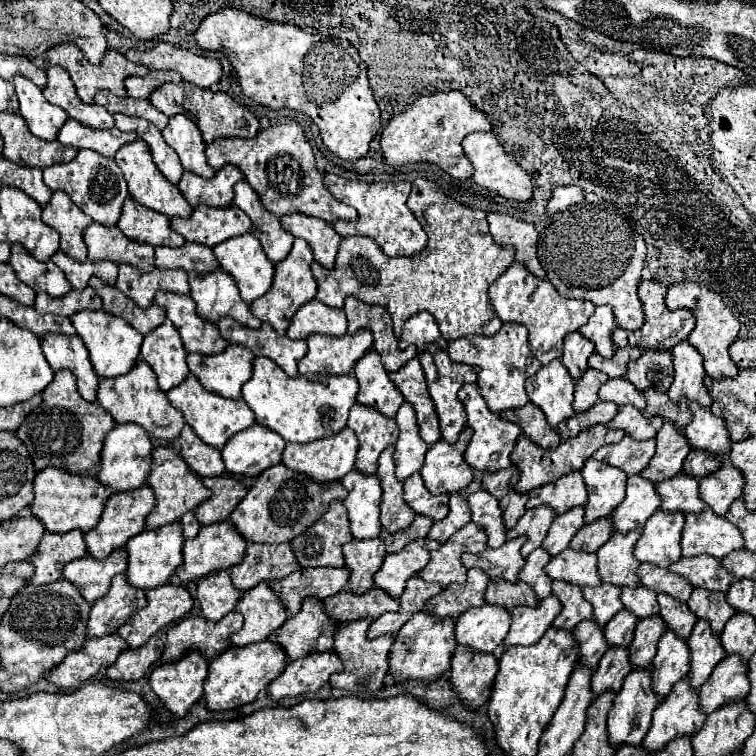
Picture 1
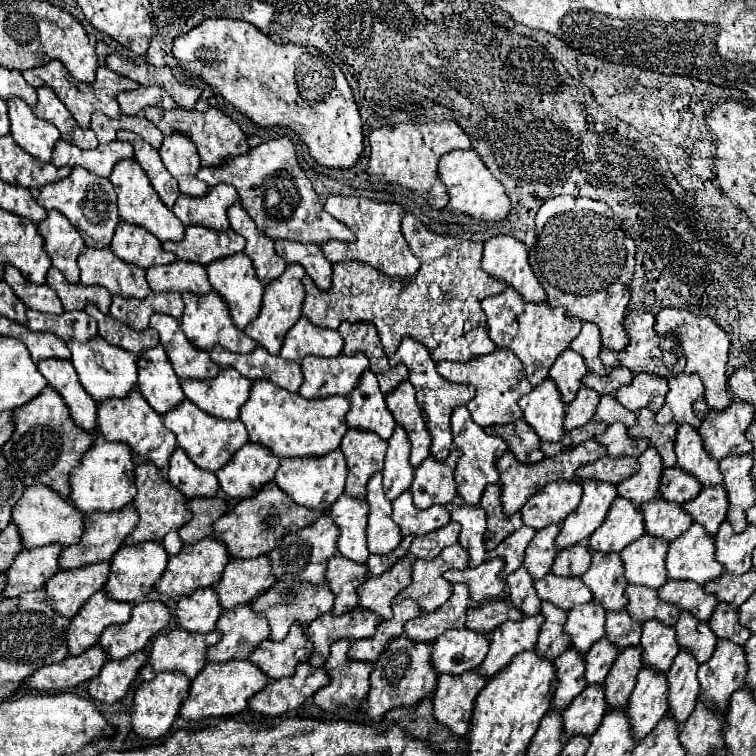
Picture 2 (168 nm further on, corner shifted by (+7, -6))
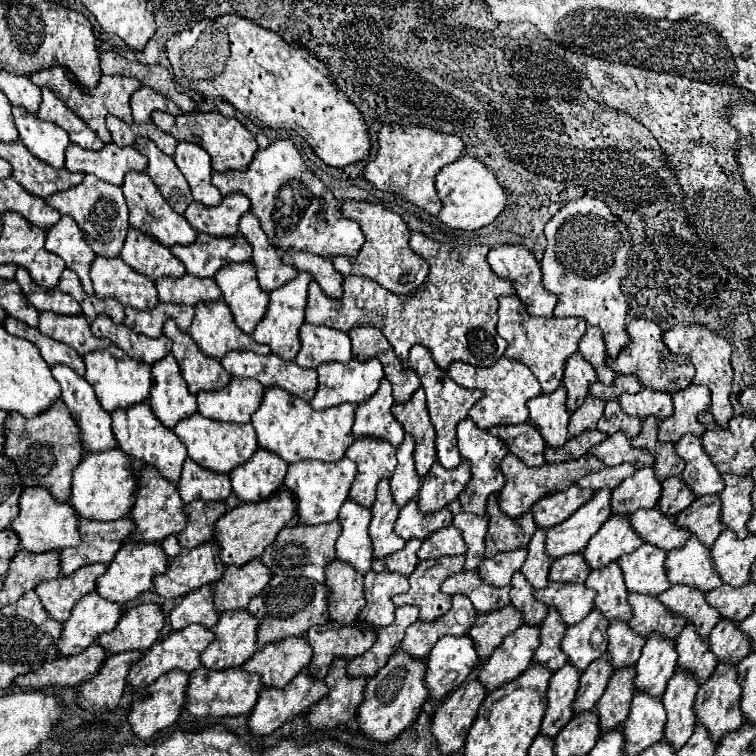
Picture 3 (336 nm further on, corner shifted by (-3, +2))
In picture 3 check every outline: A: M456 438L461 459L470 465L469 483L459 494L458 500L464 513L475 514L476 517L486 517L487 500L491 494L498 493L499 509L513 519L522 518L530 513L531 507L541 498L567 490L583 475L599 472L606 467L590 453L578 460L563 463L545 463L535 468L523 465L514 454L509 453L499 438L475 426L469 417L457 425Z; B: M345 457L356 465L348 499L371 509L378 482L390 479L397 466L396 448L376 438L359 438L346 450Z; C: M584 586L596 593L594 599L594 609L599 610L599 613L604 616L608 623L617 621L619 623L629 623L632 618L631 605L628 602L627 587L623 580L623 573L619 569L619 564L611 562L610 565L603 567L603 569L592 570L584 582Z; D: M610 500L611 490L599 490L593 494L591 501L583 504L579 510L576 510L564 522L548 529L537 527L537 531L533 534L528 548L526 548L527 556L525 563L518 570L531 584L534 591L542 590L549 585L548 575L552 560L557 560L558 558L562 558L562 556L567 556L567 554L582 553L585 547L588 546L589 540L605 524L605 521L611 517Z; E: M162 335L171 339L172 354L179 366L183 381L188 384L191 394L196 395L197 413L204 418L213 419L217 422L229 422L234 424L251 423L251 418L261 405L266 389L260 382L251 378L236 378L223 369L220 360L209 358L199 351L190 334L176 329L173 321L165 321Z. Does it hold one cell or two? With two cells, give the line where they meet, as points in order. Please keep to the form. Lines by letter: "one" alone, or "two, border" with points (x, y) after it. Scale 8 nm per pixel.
A: two, border (508, 452), (500, 460), (499, 464), (504, 484), (498, 493)
B: one
C: one
D: two, border (546, 529), (543, 533), (544, 552), (551, 560)
E: two, border (232, 377), (220, 389), (209, 392), (202, 391), (195, 394)

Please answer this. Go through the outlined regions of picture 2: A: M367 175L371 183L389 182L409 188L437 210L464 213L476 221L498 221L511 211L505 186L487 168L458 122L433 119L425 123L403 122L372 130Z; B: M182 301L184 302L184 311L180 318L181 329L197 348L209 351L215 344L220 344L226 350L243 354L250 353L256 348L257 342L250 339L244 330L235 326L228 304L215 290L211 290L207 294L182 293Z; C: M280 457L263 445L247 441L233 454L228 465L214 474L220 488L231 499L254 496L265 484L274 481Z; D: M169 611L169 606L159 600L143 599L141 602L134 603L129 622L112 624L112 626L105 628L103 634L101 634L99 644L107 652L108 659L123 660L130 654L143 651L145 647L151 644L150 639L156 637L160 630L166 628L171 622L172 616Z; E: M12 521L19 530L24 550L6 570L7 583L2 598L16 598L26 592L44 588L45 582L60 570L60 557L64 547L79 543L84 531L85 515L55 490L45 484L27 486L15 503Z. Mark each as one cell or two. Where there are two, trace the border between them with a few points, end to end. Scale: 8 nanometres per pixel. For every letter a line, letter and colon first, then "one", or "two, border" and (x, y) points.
A: two, border (471, 149), (453, 149), (439, 159), (437, 171), (448, 194), (446, 208)
B: one
C: one
D: one
E: two, border (64, 546), (54, 541), (31, 549), (24, 549)

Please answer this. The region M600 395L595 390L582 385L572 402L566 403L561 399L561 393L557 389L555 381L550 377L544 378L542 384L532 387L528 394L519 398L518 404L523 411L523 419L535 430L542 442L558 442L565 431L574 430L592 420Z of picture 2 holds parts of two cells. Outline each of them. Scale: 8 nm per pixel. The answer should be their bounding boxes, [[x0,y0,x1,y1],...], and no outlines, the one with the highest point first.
[[518,377,566,442],[565,386,600,431]]

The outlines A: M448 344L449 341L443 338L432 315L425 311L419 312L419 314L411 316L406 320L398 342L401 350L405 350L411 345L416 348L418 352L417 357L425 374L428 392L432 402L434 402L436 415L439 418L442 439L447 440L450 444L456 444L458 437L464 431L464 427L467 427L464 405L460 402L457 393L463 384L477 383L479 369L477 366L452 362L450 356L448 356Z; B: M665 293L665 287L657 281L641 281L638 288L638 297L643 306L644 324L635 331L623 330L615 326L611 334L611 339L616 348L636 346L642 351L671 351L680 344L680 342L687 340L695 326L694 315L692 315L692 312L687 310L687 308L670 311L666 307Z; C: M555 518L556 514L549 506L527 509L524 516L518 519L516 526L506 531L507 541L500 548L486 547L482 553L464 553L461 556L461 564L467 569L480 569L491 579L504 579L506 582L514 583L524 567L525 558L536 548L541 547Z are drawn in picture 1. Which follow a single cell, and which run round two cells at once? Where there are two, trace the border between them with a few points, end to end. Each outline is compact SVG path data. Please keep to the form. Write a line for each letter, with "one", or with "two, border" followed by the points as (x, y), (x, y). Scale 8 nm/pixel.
A: one
B: one
C: two, border (507, 540), (517, 535), (522, 535), (525, 538), (519, 550), (524, 559)

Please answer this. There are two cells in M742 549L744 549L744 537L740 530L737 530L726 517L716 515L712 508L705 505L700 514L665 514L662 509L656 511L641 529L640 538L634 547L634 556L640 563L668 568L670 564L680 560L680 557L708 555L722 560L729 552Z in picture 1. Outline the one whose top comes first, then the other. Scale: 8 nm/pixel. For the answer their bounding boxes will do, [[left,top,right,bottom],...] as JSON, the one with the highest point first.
[[681,505,744,560],[634,509,684,568]]

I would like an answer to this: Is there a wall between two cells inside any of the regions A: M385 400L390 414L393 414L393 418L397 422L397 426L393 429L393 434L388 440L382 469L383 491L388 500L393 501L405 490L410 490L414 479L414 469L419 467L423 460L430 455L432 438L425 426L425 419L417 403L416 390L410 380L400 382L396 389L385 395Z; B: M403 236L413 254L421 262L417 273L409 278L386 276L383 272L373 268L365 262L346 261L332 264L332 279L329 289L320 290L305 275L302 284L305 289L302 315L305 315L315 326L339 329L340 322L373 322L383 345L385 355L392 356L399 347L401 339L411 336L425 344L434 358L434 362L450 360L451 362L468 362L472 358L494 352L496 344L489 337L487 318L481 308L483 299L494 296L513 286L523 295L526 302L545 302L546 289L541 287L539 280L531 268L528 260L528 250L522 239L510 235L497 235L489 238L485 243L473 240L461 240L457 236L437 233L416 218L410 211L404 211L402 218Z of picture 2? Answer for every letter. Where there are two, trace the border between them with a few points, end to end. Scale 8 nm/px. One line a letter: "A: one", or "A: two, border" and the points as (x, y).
A: two, border (397, 425), (402, 427), (410, 442), (409, 462), (414, 468)
B: two, border (484, 243), (480, 266), (491, 275), (503, 279), (508, 284)

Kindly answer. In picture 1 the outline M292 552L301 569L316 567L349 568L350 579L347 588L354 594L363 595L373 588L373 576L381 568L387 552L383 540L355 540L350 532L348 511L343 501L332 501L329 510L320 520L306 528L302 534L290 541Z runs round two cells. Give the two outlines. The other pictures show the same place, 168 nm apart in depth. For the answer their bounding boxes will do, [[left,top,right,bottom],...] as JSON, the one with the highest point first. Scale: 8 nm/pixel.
[[291,501,353,569],[342,540,387,595]]

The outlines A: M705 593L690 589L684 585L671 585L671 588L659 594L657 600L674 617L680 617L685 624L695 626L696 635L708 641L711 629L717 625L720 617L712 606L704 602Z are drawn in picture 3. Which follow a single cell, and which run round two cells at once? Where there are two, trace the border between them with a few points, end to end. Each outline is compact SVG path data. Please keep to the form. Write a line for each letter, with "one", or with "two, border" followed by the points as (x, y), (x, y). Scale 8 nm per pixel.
A: one

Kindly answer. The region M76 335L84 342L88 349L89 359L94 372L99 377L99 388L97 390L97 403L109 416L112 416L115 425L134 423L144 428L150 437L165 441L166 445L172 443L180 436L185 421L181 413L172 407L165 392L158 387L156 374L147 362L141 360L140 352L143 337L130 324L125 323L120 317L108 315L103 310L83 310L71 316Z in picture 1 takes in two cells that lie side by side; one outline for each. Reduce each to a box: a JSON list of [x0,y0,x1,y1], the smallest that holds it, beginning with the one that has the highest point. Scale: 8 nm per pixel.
[[71,310,143,379],[97,359,185,443]]

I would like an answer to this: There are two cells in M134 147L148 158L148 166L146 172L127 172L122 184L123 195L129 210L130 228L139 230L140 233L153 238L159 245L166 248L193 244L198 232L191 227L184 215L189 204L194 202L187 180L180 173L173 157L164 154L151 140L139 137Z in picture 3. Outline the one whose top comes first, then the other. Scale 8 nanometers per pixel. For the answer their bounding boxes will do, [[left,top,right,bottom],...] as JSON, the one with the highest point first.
[[135,137,194,215],[122,172,198,248]]

